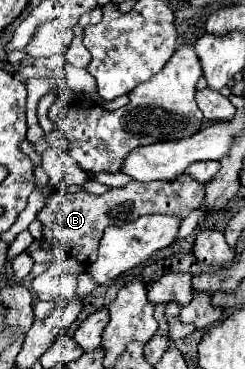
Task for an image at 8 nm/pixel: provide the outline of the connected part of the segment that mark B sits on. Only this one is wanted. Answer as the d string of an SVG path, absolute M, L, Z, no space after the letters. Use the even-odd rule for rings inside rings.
M179 175L173 181L153 181L153 183L137 183L131 181L125 187L113 187L103 195L89 193L67 193L53 191L47 205L41 209L37 219L43 223L43 237L53 241L53 247L63 249L67 255L75 257L79 263L89 265L97 259L97 249L103 231L109 225L125 225L137 221L147 213L177 213L181 217L189 215L193 209L201 205L205 197L203 183L189 179L189 175Z

